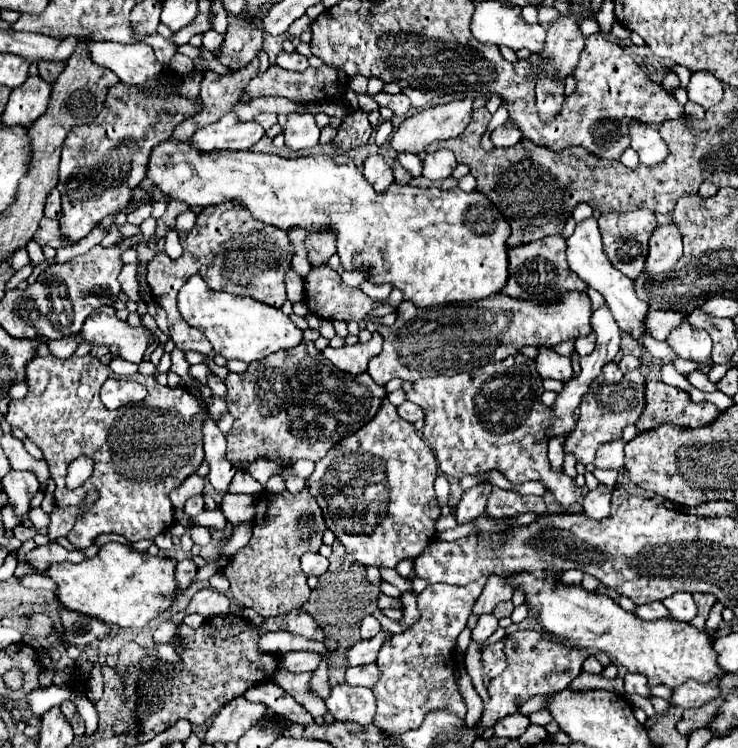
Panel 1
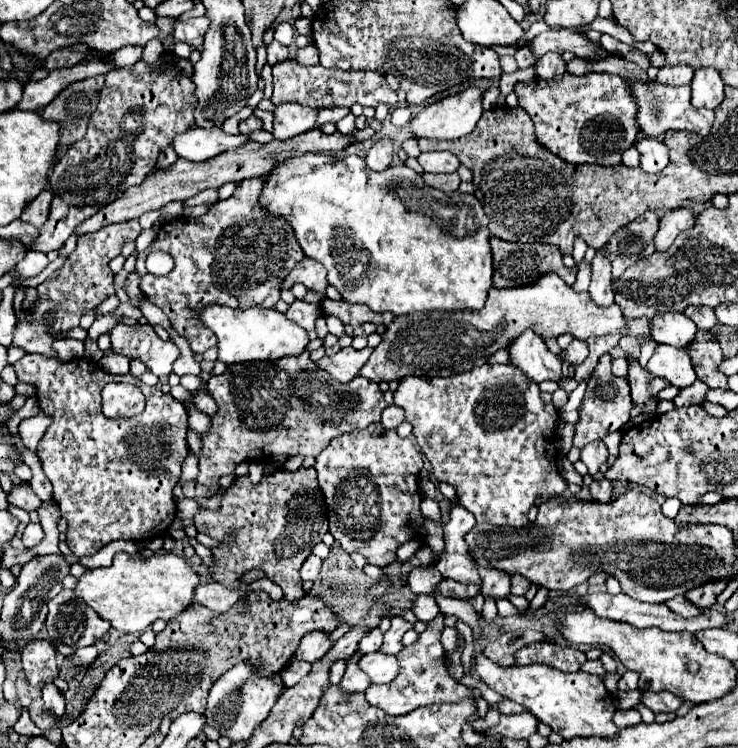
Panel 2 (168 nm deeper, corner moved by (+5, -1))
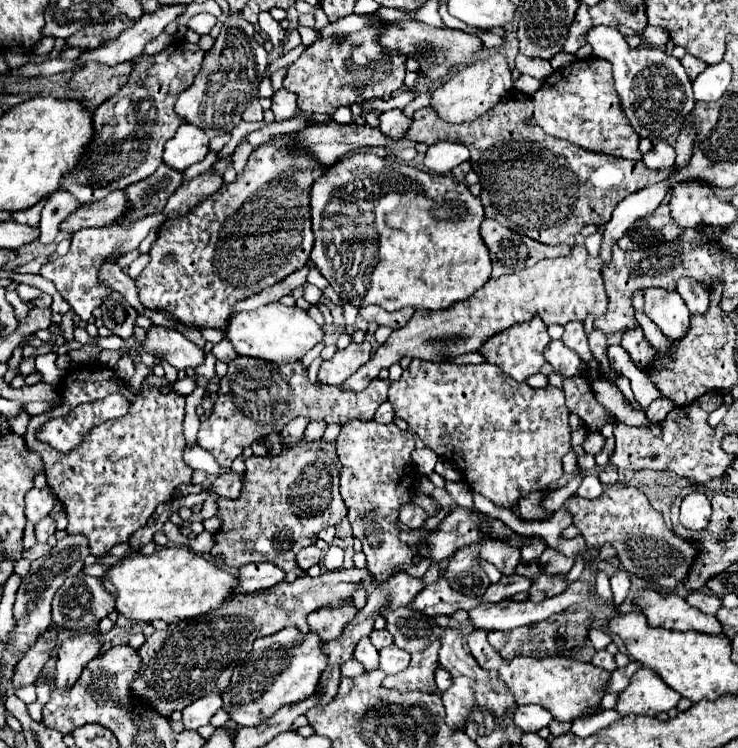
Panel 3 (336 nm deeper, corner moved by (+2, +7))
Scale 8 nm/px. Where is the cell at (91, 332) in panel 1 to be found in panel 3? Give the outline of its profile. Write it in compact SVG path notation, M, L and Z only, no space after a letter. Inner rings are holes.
M152 326L148 330L148 338L142 342L142 352L150 354L162 354L176 370L188 370L204 364L204 350L184 338L176 330Z

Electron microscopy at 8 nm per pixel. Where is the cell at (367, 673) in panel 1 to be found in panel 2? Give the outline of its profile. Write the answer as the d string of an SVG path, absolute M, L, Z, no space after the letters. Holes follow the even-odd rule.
M381 652L363 654L361 660L359 660L359 668L363 668L363 672L371 678L373 684L387 684L399 672L397 658L395 656L385 656Z

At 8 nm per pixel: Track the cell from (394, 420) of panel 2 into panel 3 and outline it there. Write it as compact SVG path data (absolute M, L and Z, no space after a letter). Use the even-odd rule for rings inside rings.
M384 402L384 404L376 410L374 420L380 422L380 424L390 424L390 422L394 422L394 408L392 408L392 404L390 404L390 402Z

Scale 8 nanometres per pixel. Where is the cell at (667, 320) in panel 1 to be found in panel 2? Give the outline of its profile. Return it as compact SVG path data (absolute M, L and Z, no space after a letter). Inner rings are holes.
M545 274L541 280L537 280L531 286L517 286L517 288L491 288L487 304L481 310L475 312L417 312L407 316L395 316L393 322L387 326L385 334L381 336L381 344L373 350L367 364L361 368L361 376L373 382L391 382L401 380L405 376L453 376L459 372L467 372L471 368L483 366L489 362L489 358L499 350L511 344L519 334L523 334L527 328L537 332L543 340L557 338L565 332L573 334L575 338L587 340L591 336L605 336L605 334L621 334L645 340L651 336L651 318L625 318L621 308L617 304L611 304L609 308L599 308L589 292L575 292L569 288L557 274Z

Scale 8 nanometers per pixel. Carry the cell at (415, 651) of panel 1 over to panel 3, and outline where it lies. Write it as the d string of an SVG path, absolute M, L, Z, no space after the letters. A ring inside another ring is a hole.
M438 642L430 644L424 652L412 654L412 662L406 670L386 676L382 686L386 688L396 688L400 692L406 690L422 690L422 692L434 692L434 670L438 668Z

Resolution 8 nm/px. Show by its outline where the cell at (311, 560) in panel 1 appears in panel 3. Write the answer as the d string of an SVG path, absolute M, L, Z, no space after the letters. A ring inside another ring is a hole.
M306 546L306 548L302 548L302 552L298 552L296 564L298 564L298 568L308 570L310 566L318 564L320 558L322 558L322 550L318 550L316 546Z

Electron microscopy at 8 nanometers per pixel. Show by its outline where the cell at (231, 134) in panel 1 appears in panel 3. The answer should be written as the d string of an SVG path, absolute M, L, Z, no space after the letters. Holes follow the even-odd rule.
M182 124L176 132L174 138L166 142L162 160L166 166L184 172L188 166L202 162L208 154L208 136L192 126L192 124Z

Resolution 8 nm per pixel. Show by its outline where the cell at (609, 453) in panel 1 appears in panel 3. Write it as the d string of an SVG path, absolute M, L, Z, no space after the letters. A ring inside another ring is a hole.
M590 432L588 436L586 436L586 440L584 440L584 444L582 444L582 448L584 448L584 452L588 452L588 454L598 454L600 450L602 450L602 446L604 446L604 436L600 434L600 432Z

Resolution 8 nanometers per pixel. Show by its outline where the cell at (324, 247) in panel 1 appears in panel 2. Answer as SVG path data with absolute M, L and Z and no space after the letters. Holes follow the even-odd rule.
M303 258L303 260L289 272L289 276L287 276L285 282L283 282L283 288L291 288L295 282L301 282L301 284L305 284L305 286L311 288L311 290L323 292L325 286L327 286L325 274L327 274L327 270L325 270L317 260Z

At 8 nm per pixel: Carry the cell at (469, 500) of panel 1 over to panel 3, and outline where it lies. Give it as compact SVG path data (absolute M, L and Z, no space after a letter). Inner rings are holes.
M470 544L460 548L448 564L446 578L452 586L452 590L462 592L470 598L482 598L486 588L490 586L490 580L486 572L478 566L478 544Z

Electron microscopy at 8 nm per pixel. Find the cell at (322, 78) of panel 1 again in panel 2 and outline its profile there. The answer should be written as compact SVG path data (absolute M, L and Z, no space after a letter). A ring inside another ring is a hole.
M285 60L273 66L273 104L297 102L309 108L333 108L333 106L351 106L359 102L361 106L377 106L385 102L387 106L397 104L397 94L385 84L385 78L379 72L343 72L337 68L323 66L299 66L295 60Z

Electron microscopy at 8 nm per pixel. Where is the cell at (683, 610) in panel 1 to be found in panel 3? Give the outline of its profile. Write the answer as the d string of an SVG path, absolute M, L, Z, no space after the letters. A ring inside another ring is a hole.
M692 592L690 596L686 596L686 602L698 610L702 610L704 614L716 614L718 608L722 606L722 598L712 596L712 594L704 594L704 592Z

